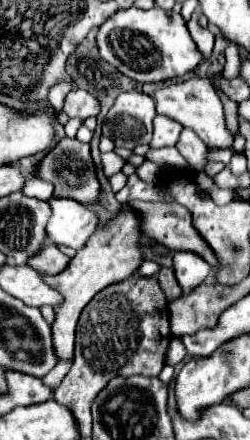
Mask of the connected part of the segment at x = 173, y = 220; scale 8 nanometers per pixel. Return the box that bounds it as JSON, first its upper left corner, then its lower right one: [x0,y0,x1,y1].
[127,202,217,266]

